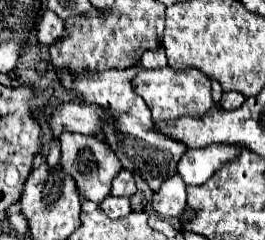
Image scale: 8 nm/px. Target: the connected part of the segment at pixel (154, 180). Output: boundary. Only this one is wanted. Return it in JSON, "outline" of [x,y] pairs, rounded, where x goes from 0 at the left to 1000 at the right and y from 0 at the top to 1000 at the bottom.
{"outline":[[[596,196],[596,204],[551,213],[536,229],[536,246],[513,263],[513,279],[460,288],[460,296],[385,296],[385,304],[355,304],[355,313],[279,313],[249,288],[211,288],[219,329],[226,329],[226,346],[249,379],[287,396],[309,429],[377,438],[400,463],[408,496],[385,521],[392,588],[453,654],[468,704],[528,729],[566,771],[574,796],[596,796],[611,754],[626,754],[634,738],[649,738],[664,721],[664,679],[679,671],[687,638],[702,629],[694,596],[649,588],[649,579],[581,546],[566,454],[551,446],[551,429],[498,371],[498,329],[506,329],[506,313],[521,313],[521,296],[536,296],[536,288],[611,288],[611,279],[626,279],[626,229],[619,229],[619,204]]]}

